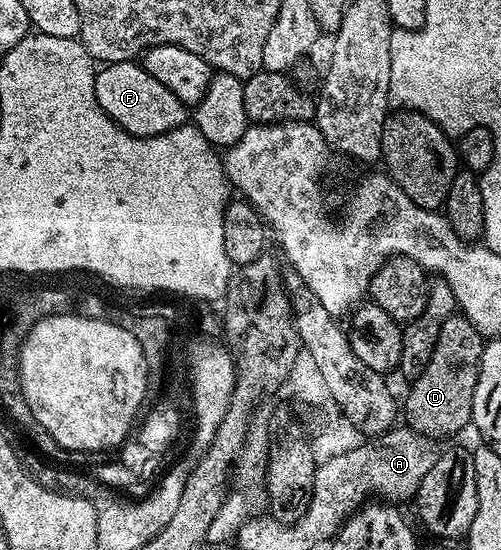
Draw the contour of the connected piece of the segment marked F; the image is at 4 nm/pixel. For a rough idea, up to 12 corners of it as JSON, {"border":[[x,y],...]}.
{"border":[[137,61],[95,74],[98,105],[135,137],[186,124],[188,108]]}

